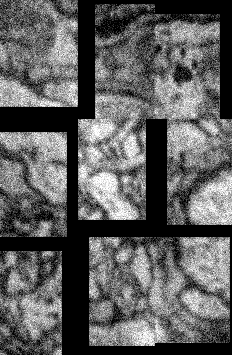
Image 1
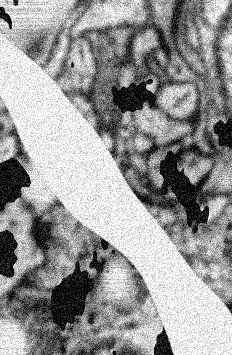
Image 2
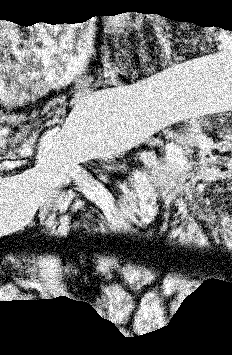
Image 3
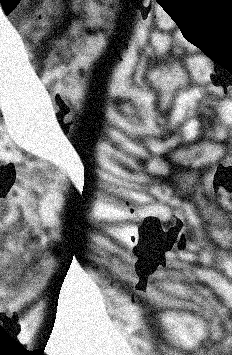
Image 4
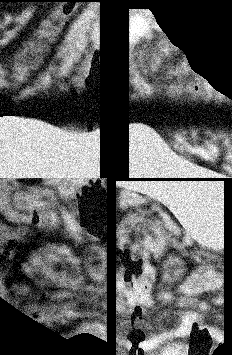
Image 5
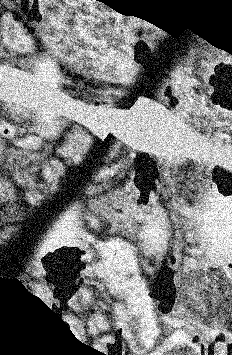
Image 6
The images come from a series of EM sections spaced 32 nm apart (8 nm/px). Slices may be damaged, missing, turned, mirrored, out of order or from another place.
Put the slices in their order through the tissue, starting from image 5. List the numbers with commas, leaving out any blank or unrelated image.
5, 1, 3, 6, 4, 2

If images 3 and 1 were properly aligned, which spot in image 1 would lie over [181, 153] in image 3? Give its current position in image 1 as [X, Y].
[183, 118]

